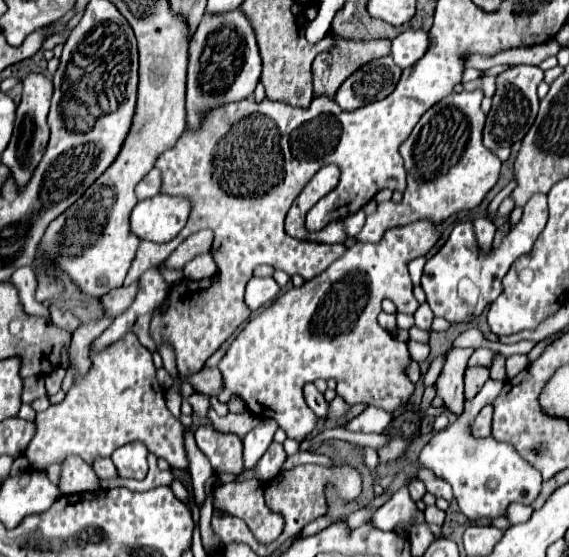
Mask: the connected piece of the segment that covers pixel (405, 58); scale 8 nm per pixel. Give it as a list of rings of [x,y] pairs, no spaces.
[[[408,29],[408,31],[400,33],[391,43],[391,56],[394,63],[398,67],[406,69],[406,67],[414,65],[426,53],[426,49],[428,49],[428,33]]]

